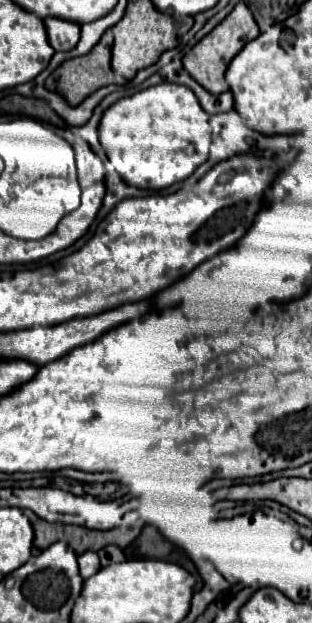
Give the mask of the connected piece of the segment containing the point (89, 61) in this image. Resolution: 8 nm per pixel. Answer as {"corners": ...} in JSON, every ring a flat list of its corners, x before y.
{"corners":[[107,30,89,54,65,60,47,78,47,86,63,94,71,104,81,104,95,90,117,82,111,70,111,48,113,34]]}

